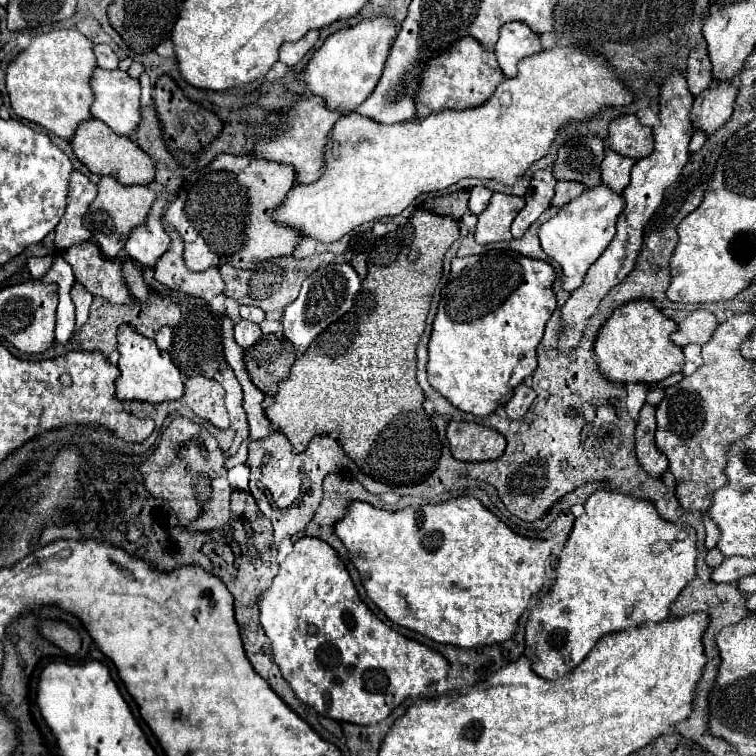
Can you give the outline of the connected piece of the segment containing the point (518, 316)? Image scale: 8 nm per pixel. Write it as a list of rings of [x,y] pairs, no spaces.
[[[483,252],[477,256],[465,256],[465,258],[453,258],[451,262],[451,274],[449,274],[449,282],[441,292],[441,302],[439,302],[439,310],[433,322],[433,334],[429,340],[429,364],[427,364],[427,374],[429,374],[429,384],[443,394],[453,406],[457,406],[463,412],[471,412],[475,416],[489,416],[493,414],[499,406],[505,406],[511,396],[515,386],[519,386],[527,376],[531,376],[537,368],[537,344],[543,338],[543,328],[545,322],[551,318],[551,312],[555,310],[555,292],[553,292],[553,282],[555,282],[555,270],[551,264],[543,262],[543,260],[531,260],[531,258],[521,258],[521,254],[513,254],[513,252]]]

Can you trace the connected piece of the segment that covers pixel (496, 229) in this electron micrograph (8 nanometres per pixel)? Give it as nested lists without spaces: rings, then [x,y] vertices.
[[[495,192],[489,206],[479,214],[479,222],[475,228],[475,242],[477,244],[491,244],[501,240],[511,240],[511,222],[525,206],[525,200],[519,196],[499,194]]]

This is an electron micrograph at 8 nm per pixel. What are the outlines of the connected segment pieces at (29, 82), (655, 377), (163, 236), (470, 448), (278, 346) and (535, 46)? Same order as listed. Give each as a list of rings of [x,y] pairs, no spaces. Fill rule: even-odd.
[[[57,28],[47,34],[33,36],[31,44],[11,60],[5,72],[5,86],[13,112],[19,118],[47,128],[59,138],[69,140],[71,134],[75,134],[75,126],[91,118],[89,106],[93,102],[93,92],[89,78],[95,66],[93,42],[75,28]]]
[[[631,300],[615,308],[607,322],[601,326],[599,338],[595,340],[595,354],[599,358],[601,372],[611,378],[611,382],[629,384],[643,382],[653,384],[675,372],[681,372],[683,352],[671,342],[671,334],[677,324],[663,316],[661,310],[651,300]]]
[[[159,194],[157,206],[153,206],[153,214],[149,216],[149,222],[145,222],[145,226],[137,226],[137,230],[133,230],[129,242],[125,244],[125,252],[141,266],[153,268],[157,260],[171,246],[171,236],[161,220],[163,204],[165,204],[165,194]]]
[[[451,420],[447,424],[447,440],[455,460],[497,460],[505,450],[505,438],[497,430],[473,422]]]
[[[269,334],[261,338],[261,350],[251,350],[243,360],[251,382],[263,394],[275,394],[277,384],[289,376],[295,354],[281,334]]]
[[[509,22],[501,26],[501,34],[495,46],[495,54],[499,60],[499,66],[505,76],[517,74],[517,64],[529,56],[541,52],[539,34],[529,30],[525,22]]]

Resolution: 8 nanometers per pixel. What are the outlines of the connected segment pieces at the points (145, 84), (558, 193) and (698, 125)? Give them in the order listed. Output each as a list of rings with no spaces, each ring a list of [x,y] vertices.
[[[145,72],[141,74],[139,82],[141,82],[141,106],[145,108],[145,106],[149,106],[149,104],[151,104],[151,90],[153,90],[153,86],[151,86],[149,76],[147,76]]]
[[[557,182],[555,186],[555,196],[553,196],[553,206],[565,206],[567,202],[571,202],[573,198],[577,198],[581,192],[585,190],[585,186],[577,184],[577,182]]]
[[[709,86],[707,90],[703,90],[695,102],[693,102],[693,110],[691,110],[691,122],[695,130],[705,132],[707,136],[713,134],[719,126],[723,126],[733,112],[733,104],[735,104],[735,86]]]

